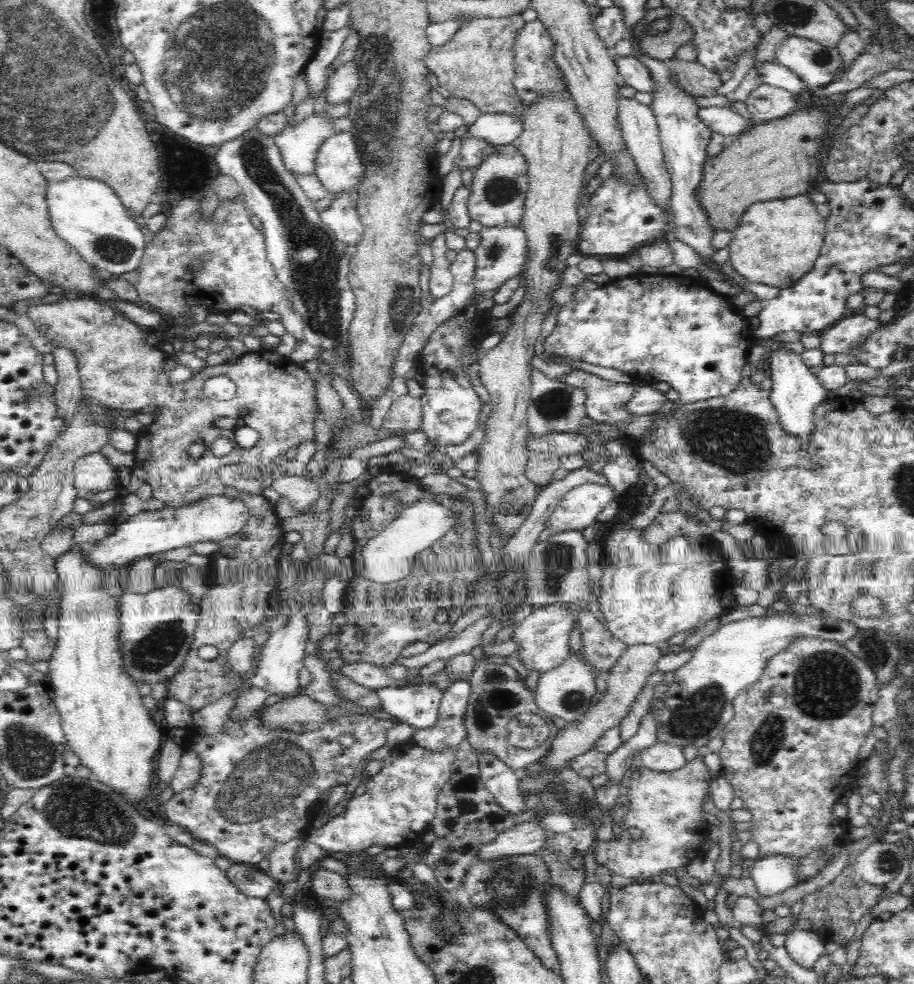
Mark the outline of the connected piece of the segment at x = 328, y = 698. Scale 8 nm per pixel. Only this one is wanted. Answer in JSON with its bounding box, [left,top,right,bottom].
[304,654,342,704]

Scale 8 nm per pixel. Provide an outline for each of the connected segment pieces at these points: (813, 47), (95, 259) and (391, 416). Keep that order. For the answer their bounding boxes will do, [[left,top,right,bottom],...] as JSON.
[[774,34,843,91],[45,174,147,275],[383,393,423,435]]

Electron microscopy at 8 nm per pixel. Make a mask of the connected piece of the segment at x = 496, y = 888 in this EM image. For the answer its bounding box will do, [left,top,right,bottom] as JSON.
[463,855,556,968]

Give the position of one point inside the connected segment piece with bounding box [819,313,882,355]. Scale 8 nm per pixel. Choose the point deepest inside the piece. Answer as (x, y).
(843, 333)

